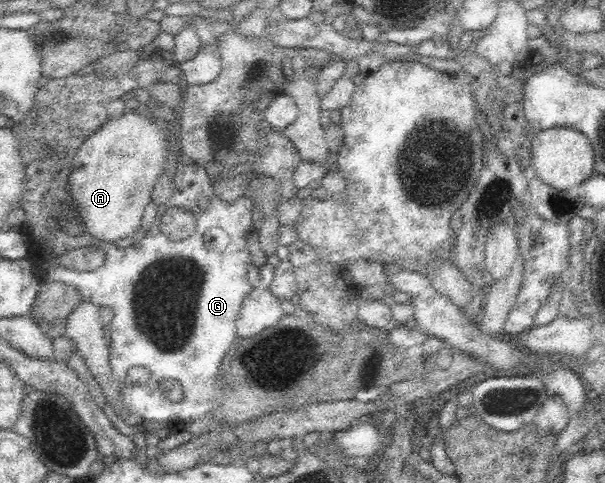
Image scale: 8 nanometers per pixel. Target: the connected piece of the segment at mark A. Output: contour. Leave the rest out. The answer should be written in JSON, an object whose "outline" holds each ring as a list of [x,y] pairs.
{"outline":[[[124,113],[106,120],[92,136],[78,147],[74,168],[70,172],[70,194],[81,216],[85,232],[98,240],[115,243],[121,238],[132,237],[140,230],[140,221],[146,206],[151,202],[156,180],[164,174],[167,164],[168,132],[164,126],[170,122],[159,113]]]}

